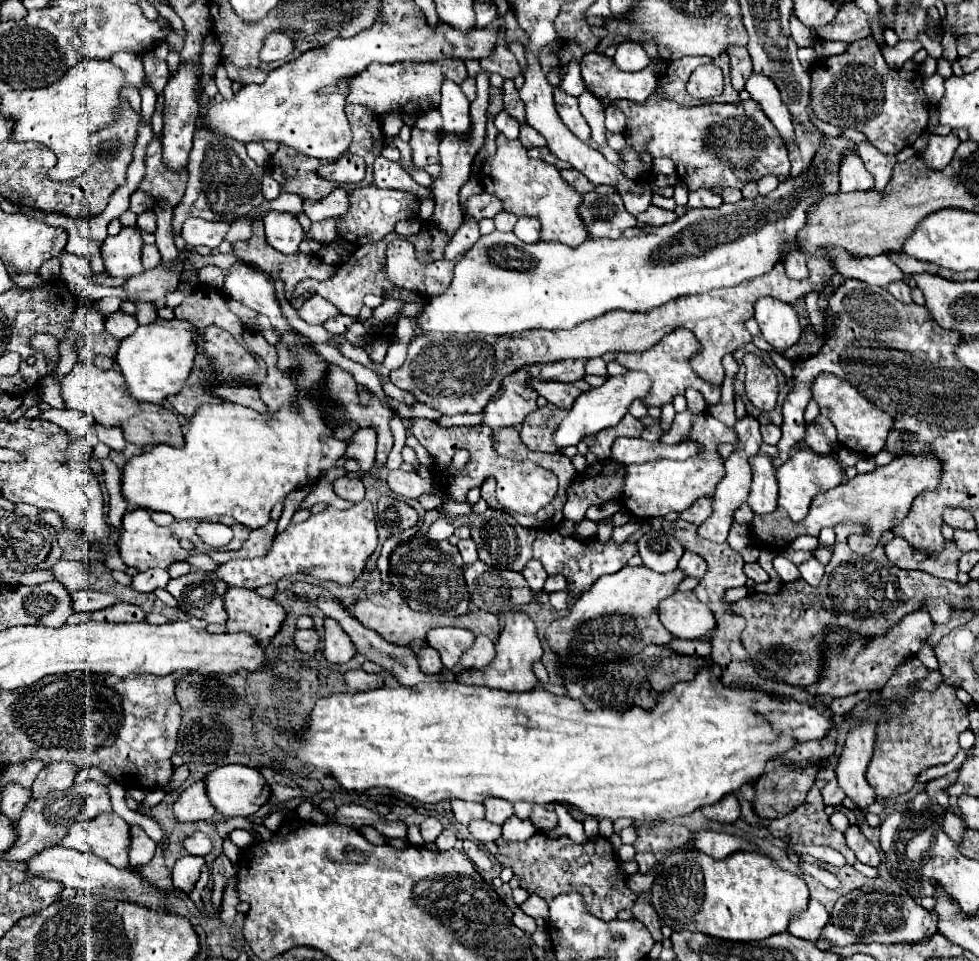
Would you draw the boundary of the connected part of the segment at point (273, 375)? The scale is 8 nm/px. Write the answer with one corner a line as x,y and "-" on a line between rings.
245,332
243,334
249,352
255,352
267,362
267,378
257,388
263,402
269,406
271,414
259,414
251,408
237,406
237,404
205,404
201,406
195,416
187,422
185,444
181,448
173,448
169,444
157,444
151,450
133,456
121,468
121,494
131,508
145,508
149,512
167,512
177,520
203,520
213,516
231,516
239,524
249,528
261,528
271,518
271,508
281,502
291,490
305,488
317,482
317,476
325,468
333,468
339,458
343,458
347,444
335,440
331,430
323,422
321,408
307,396
301,394
299,404
301,410
293,408
295,382
289,374
281,374
275,368
277,352
275,348
259,334
259,332

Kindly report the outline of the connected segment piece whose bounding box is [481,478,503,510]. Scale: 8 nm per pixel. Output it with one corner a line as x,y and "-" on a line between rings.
487,478
487,480
483,482
483,486
481,486
481,498
489,504
489,508
497,508
497,510
503,508
503,506
497,502
497,498
495,498
495,478

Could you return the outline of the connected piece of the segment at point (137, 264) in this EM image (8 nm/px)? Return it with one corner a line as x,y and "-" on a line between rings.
121,228
117,236
107,236
101,246
105,272
123,278
141,274
145,270
141,266
141,246
143,240
135,228

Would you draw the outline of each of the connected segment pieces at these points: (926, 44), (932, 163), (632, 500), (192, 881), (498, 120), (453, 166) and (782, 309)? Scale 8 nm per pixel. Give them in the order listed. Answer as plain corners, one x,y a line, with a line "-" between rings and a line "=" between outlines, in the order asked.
926,28
925,32
923,32
923,34
919,35
919,41
921,42
923,48
927,51
929,56
931,56
935,59
939,59
942,57
943,47
940,42
931,41
928,38
927,30
928,29
=
949,134
949,136
929,136
929,146
927,150
923,152
923,160
927,164
927,168
933,168
933,170
941,170
945,168
951,158
953,158
953,152
957,150
959,146
959,138
=
699,454
687,458
685,462
657,460
649,464
629,464
625,466
623,506
639,522
667,516
669,512
683,512
697,498
713,496
715,486
723,476
725,476
725,468
719,454
715,458
707,458
705,454
=
187,854
183,858
179,858
173,866
173,884
177,890
181,892
191,892
199,880
199,874
201,874
201,868
205,866
205,858
201,856
193,856
193,854
=
504,110
496,116
494,124
498,132
504,134
508,139
518,139
520,124
=
485,70
479,72
477,80
477,98
471,102
471,132
467,132
463,138
453,136
453,134
443,134
441,138
441,166
443,166
443,176
433,182
433,196
435,196
435,212
431,222
441,228
449,238
459,230
463,224
461,218
461,206
459,206
459,188
469,180
471,172
471,162
477,150
485,142
485,122
487,122
487,106
489,106
489,74
=
759,298
755,304
755,320
765,340
777,350
785,352
801,338
801,324
797,312
781,300

